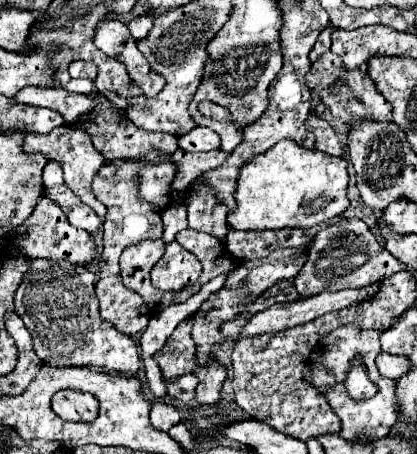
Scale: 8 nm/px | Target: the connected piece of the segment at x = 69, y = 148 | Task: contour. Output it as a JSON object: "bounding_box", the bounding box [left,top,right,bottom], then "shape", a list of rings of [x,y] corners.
{"bounding_box":[22,124,106,218],"shape":[[[62,124],[60,128],[52,130],[48,136],[26,136],[24,144],[22,144],[22,152],[32,154],[32,152],[40,152],[46,156],[46,160],[58,162],[64,170],[64,180],[68,184],[68,188],[84,202],[88,204],[100,218],[106,216],[106,206],[102,202],[96,200],[94,192],[92,192],[92,180],[100,168],[100,164],[104,164],[104,158],[100,156],[100,152],[96,152],[96,148],[92,146],[92,140],[88,136],[88,132],[82,132],[82,128],[70,128],[68,124]]]}

